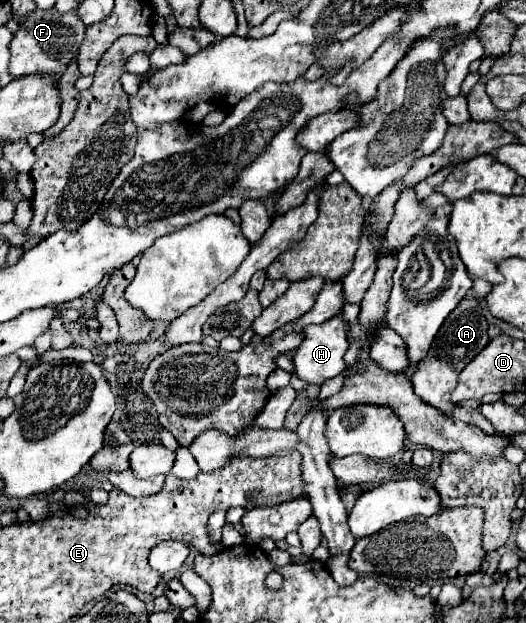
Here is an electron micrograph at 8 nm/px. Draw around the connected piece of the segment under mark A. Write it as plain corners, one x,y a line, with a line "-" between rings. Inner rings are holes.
466,297
458,303
456,311
448,315
448,323
440,327
440,335
436,335
428,355
416,363
412,373
412,385
420,399
424,399
428,405
452,413
456,409
454,403
450,403
448,393
452,393
452,387
456,387
456,379
460,371
490,343
488,337
488,321
484,317
484,311
476,297

